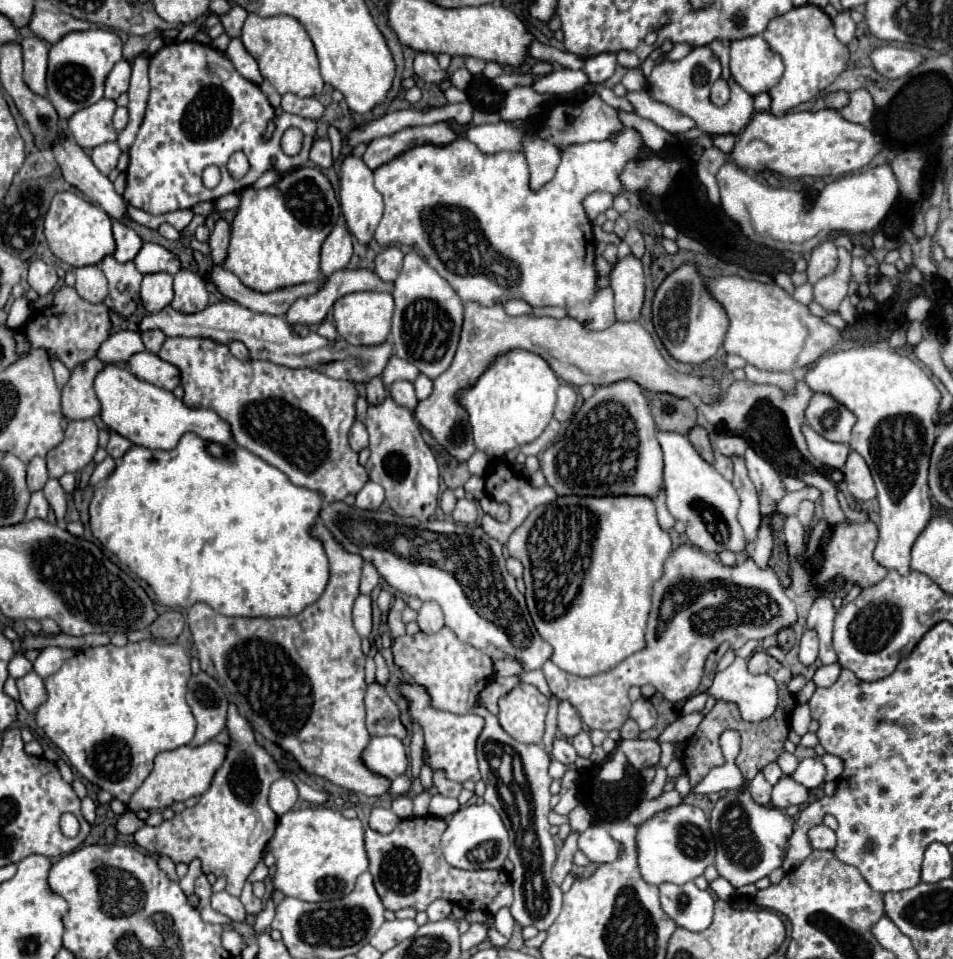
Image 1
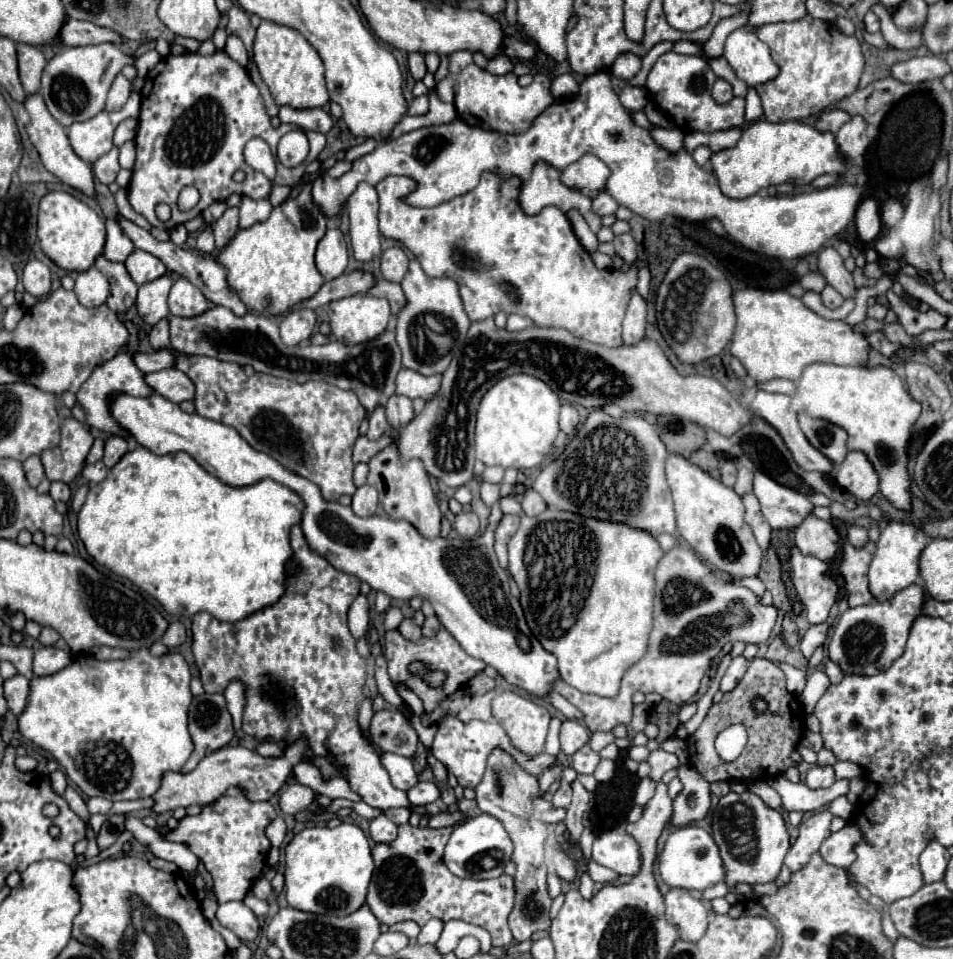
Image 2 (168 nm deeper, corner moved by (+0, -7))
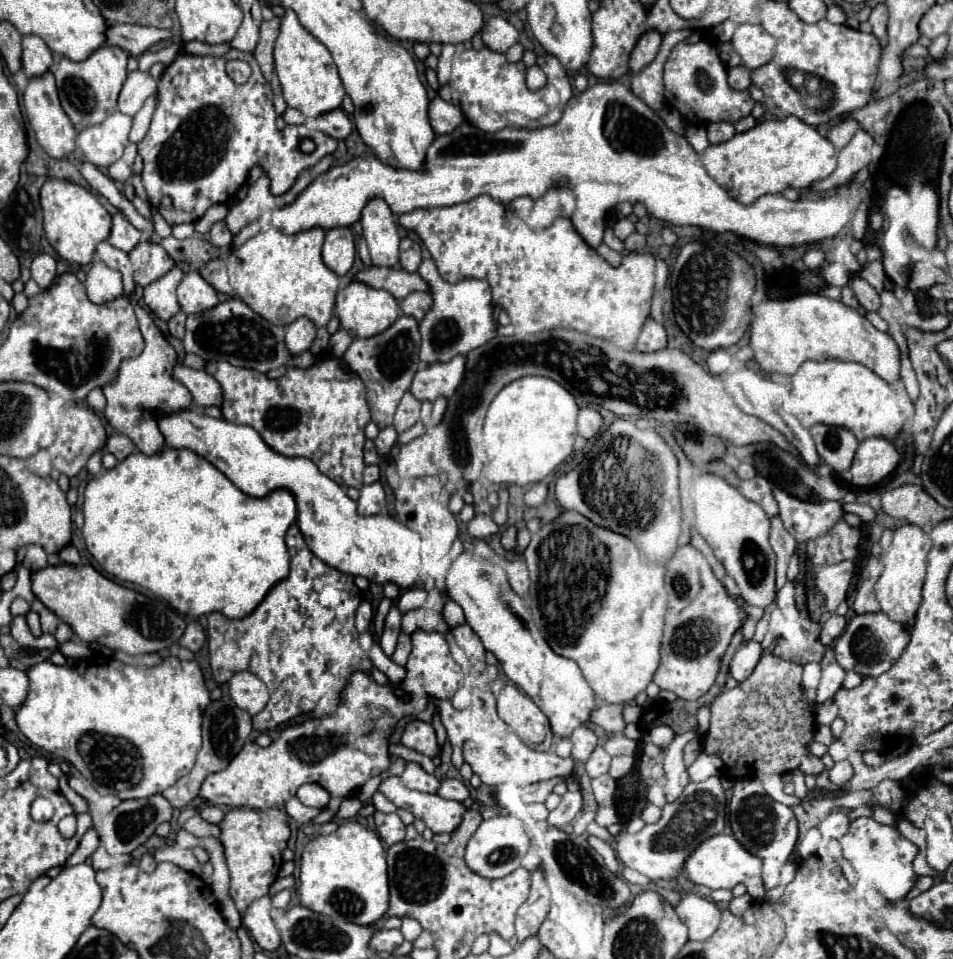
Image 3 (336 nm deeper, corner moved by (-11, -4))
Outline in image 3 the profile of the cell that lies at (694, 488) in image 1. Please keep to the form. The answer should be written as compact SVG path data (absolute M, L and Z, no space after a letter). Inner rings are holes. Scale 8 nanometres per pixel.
M700 474L694 486L696 518L694 530L710 544L718 562L736 580L742 598L758 608L772 604L776 590L776 556L768 544L770 520L760 504L746 500L736 486L730 486L716 474Z

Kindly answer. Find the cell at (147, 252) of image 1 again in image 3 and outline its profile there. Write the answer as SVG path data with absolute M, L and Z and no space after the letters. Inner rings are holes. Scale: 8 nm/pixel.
M148 240L138 242L138 246L130 250L130 262L134 264L134 280L140 286L162 278L176 264L158 242Z

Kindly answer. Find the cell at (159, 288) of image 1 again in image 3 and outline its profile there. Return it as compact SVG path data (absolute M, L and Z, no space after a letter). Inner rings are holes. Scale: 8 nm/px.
M174 266L168 274L164 274L162 278L144 288L144 302L158 318L170 320L180 310L176 298L176 286L180 284L182 276L184 272L178 266Z

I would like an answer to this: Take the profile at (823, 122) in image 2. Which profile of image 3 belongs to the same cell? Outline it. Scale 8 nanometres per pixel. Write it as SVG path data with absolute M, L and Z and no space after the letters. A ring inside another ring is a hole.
M846 118L846 120L842 120L840 124L836 124L834 128L830 128L828 130L828 140L840 150L840 148L844 148L848 142L850 142L850 138L858 132L858 122L856 120L852 120L852 118Z

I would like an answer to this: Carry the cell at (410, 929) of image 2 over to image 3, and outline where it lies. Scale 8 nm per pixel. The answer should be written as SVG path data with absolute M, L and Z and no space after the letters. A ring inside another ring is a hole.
M402 918L402 928L400 930L402 930L404 938L410 940L410 942L414 942L422 934L422 926L414 918Z

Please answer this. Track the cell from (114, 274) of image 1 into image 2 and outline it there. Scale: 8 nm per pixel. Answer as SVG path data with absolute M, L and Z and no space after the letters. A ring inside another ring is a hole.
M99 257L95 261L95 269L99 269L111 283L111 295L107 299L107 305L115 313L125 313L135 305L137 299L137 283L131 279L123 263L111 263L105 257Z

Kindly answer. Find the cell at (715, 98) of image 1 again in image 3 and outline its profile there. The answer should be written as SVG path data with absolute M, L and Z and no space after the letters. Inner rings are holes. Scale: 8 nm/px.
M736 66L728 70L728 84L734 90L748 90L750 88L750 70L746 66Z

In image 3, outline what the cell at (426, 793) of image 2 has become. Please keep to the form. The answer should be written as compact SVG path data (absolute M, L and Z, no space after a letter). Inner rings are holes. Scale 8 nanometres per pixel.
M446 778L446 780L440 784L438 794L440 794L442 798L458 800L458 802L462 802L462 800L466 800L466 798L470 796L466 784L464 784L462 780L458 780L458 778Z

